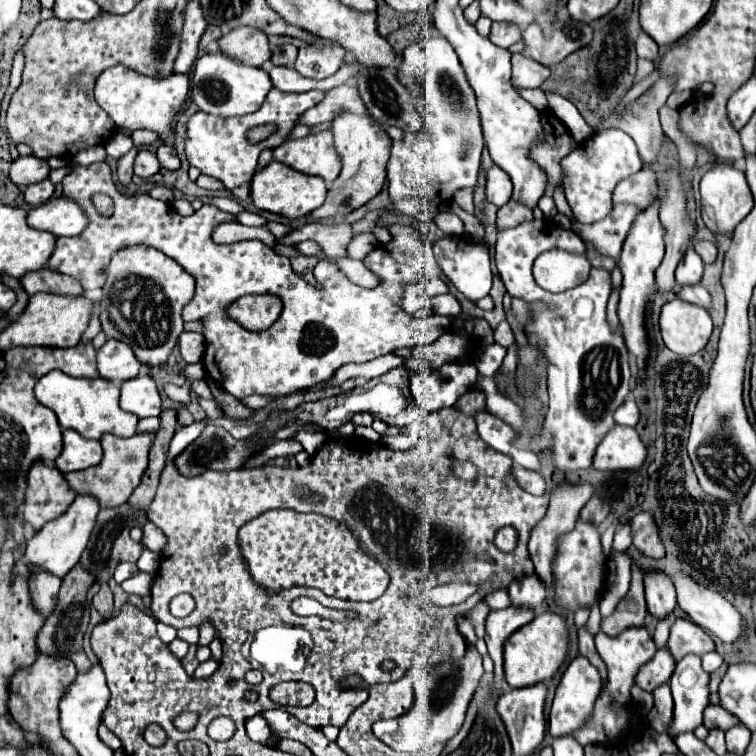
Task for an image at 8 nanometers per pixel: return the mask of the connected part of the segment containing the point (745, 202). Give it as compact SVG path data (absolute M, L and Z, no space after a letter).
M728 162L714 164L700 180L700 194L702 194L702 220L714 232L732 232L752 210L752 192L744 178L744 172Z

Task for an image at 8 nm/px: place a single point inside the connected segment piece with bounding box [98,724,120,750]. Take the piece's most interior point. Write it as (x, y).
(106, 736)

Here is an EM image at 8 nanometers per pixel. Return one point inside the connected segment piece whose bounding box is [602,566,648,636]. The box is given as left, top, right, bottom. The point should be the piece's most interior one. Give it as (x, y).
(631, 613)

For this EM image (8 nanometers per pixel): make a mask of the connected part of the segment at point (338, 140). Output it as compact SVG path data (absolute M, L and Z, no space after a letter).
M342 112L332 120L332 130L334 130L334 144L342 158L342 172L328 188L326 202L312 212L314 220L344 216L354 208L360 208L380 192L386 180L386 160L390 160L392 140L374 118L366 114Z

